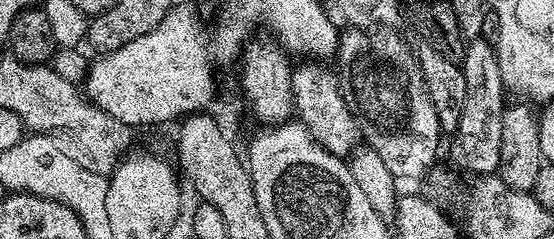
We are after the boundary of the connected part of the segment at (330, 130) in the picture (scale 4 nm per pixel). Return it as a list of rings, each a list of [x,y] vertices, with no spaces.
[[[324,66],[314,67],[318,68],[295,67],[290,74],[297,119],[309,130],[314,141],[324,146],[324,150],[328,150],[334,156],[349,157],[350,153],[360,144],[357,123],[341,96],[341,88],[335,73],[322,68]]]

